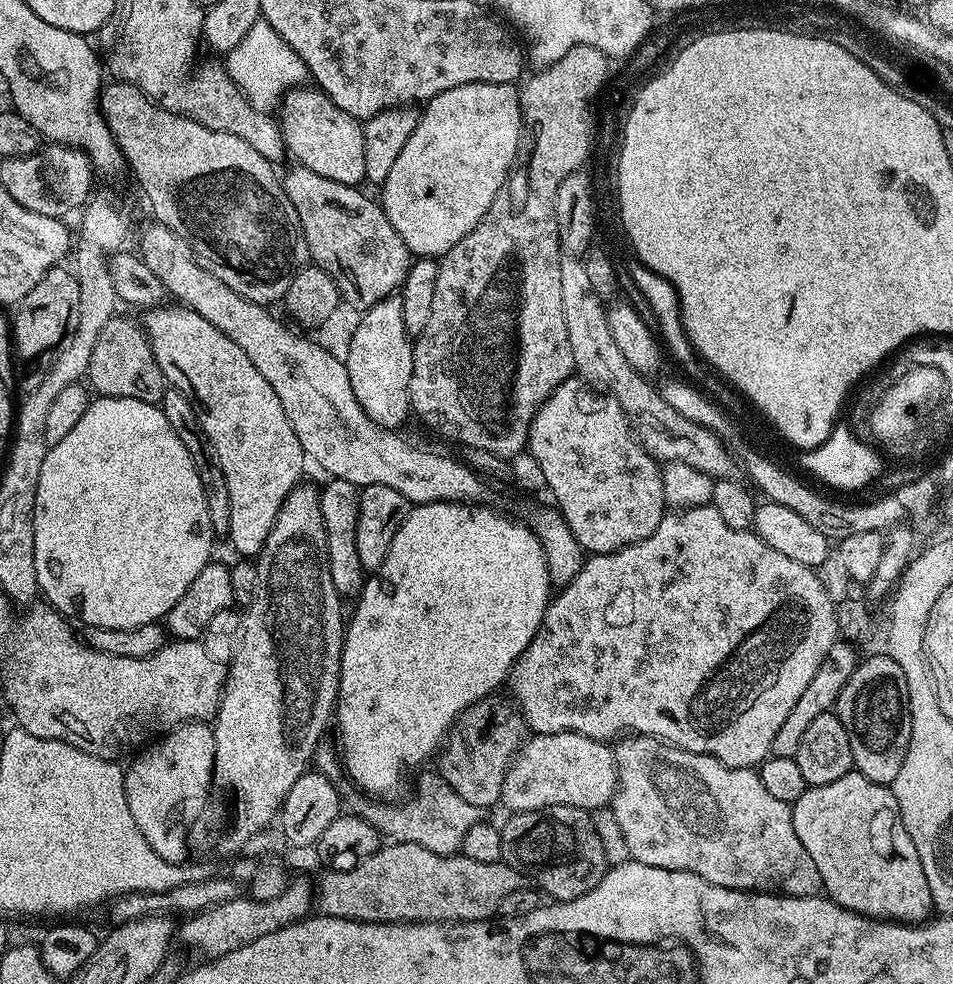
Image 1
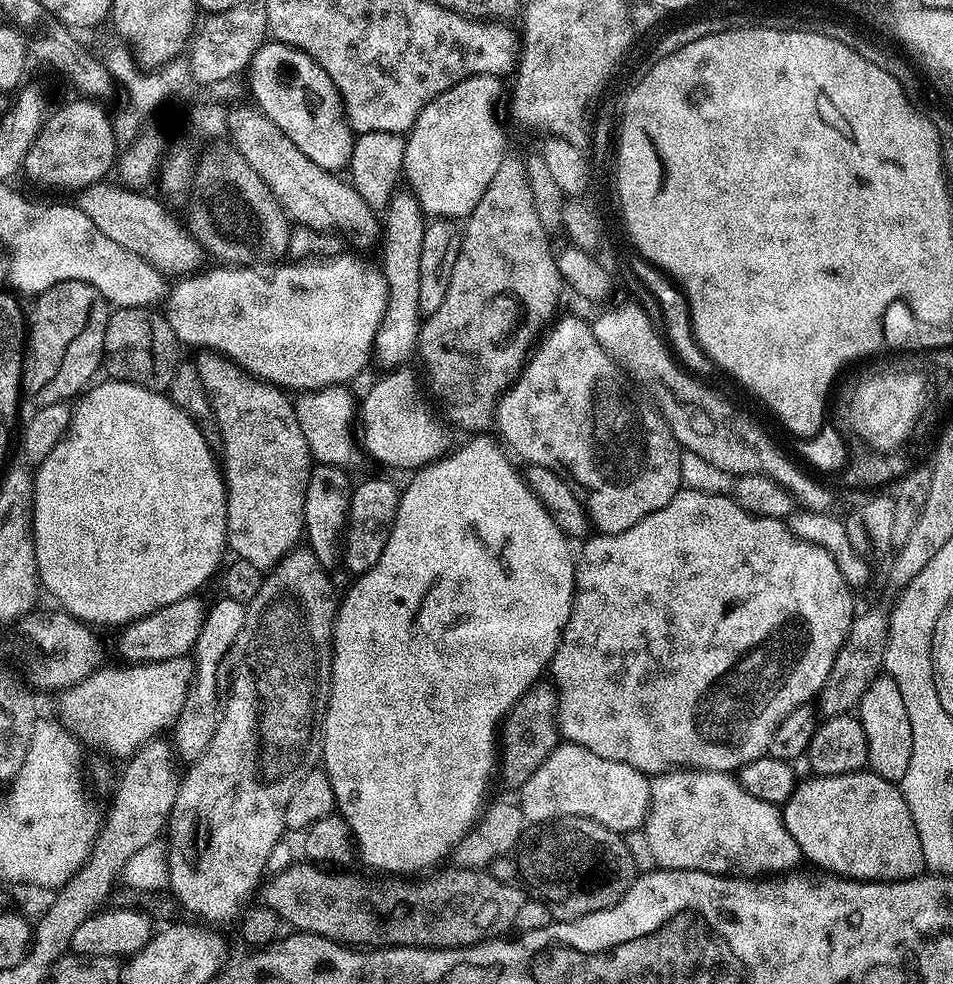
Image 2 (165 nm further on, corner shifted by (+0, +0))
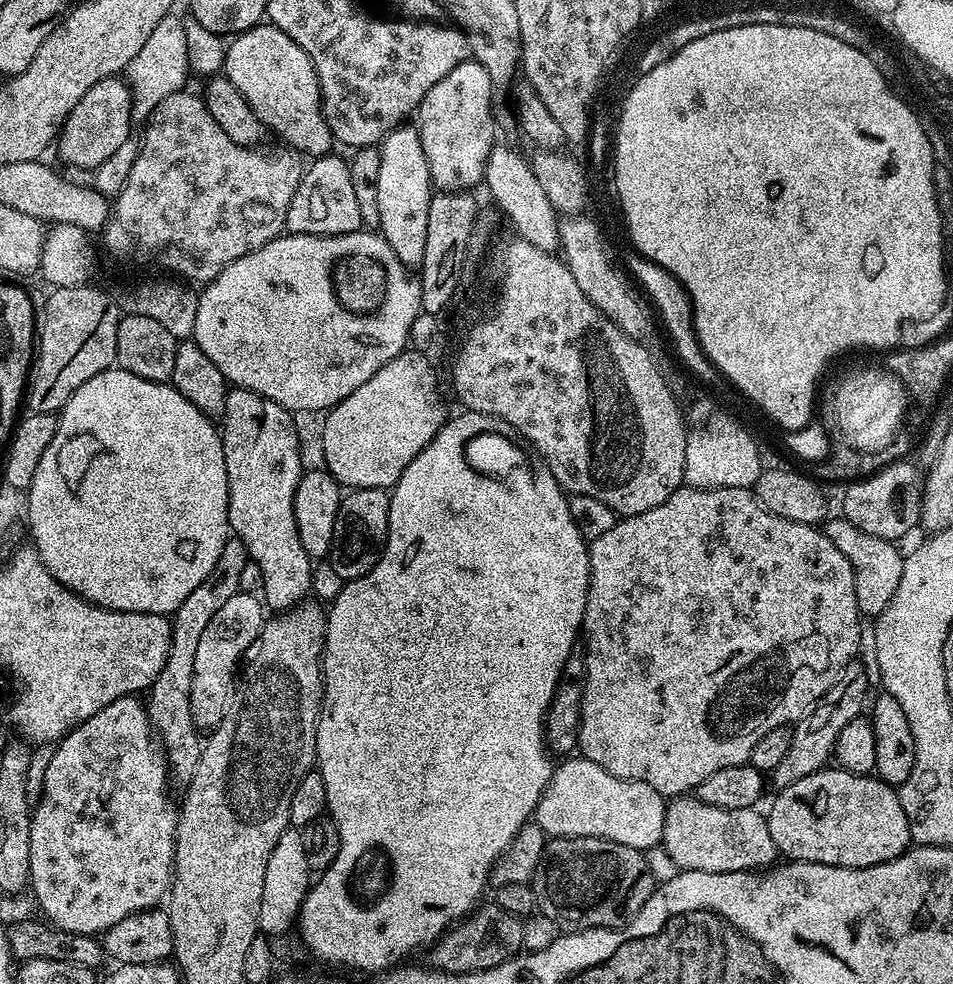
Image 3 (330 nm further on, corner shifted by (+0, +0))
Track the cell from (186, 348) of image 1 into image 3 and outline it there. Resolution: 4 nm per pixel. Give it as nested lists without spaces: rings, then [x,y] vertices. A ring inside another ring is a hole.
[[[229,387],[222,417],[224,461],[228,479],[228,527],[231,535],[240,539],[248,548],[249,561],[256,564],[258,570],[262,570],[262,600],[269,609],[276,608],[272,610],[287,610],[301,603],[309,595],[308,587],[312,584],[314,560],[306,554],[302,538],[298,538],[298,522],[294,518],[294,498],[306,465],[300,457],[300,436],[296,433],[296,424],[292,420],[295,420],[293,413],[278,406],[278,402],[270,402],[270,398],[245,388]]]

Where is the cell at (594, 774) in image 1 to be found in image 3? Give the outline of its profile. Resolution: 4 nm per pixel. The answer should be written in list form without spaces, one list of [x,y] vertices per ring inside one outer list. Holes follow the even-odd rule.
[[[583,758],[568,760],[565,764],[555,765],[550,782],[536,803],[534,823],[544,831],[545,837],[573,836],[574,838],[602,838],[610,842],[618,842],[622,846],[630,846],[647,850],[657,847],[664,838],[665,797],[658,790],[646,786],[646,782],[623,780]]]

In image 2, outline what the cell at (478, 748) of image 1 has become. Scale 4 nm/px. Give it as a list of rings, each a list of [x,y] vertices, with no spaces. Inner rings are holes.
[[[537,682],[522,694],[522,698],[510,709],[508,715],[502,721],[502,727],[498,732],[498,778],[506,787],[519,790],[522,785],[546,762],[546,758],[556,749],[558,743],[558,693],[551,683]]]

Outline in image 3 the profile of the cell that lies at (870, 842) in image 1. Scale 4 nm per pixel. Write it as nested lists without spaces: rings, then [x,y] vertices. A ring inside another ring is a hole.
[[[825,766],[819,772],[810,774],[806,778],[798,778],[798,782],[779,789],[775,794],[777,795],[776,801],[773,802],[772,809],[766,812],[768,829],[770,830],[770,838],[774,838],[774,842],[776,843],[777,853],[789,861],[809,860],[812,864],[829,864],[830,866],[838,866],[839,868],[869,868],[870,866],[878,866],[879,864],[890,862],[894,858],[898,858],[902,853],[907,852],[913,843],[912,825],[908,823],[906,810],[902,810],[899,791],[893,785],[884,783],[883,780],[877,778],[875,775],[859,776],[853,772],[845,772],[839,766]]]

